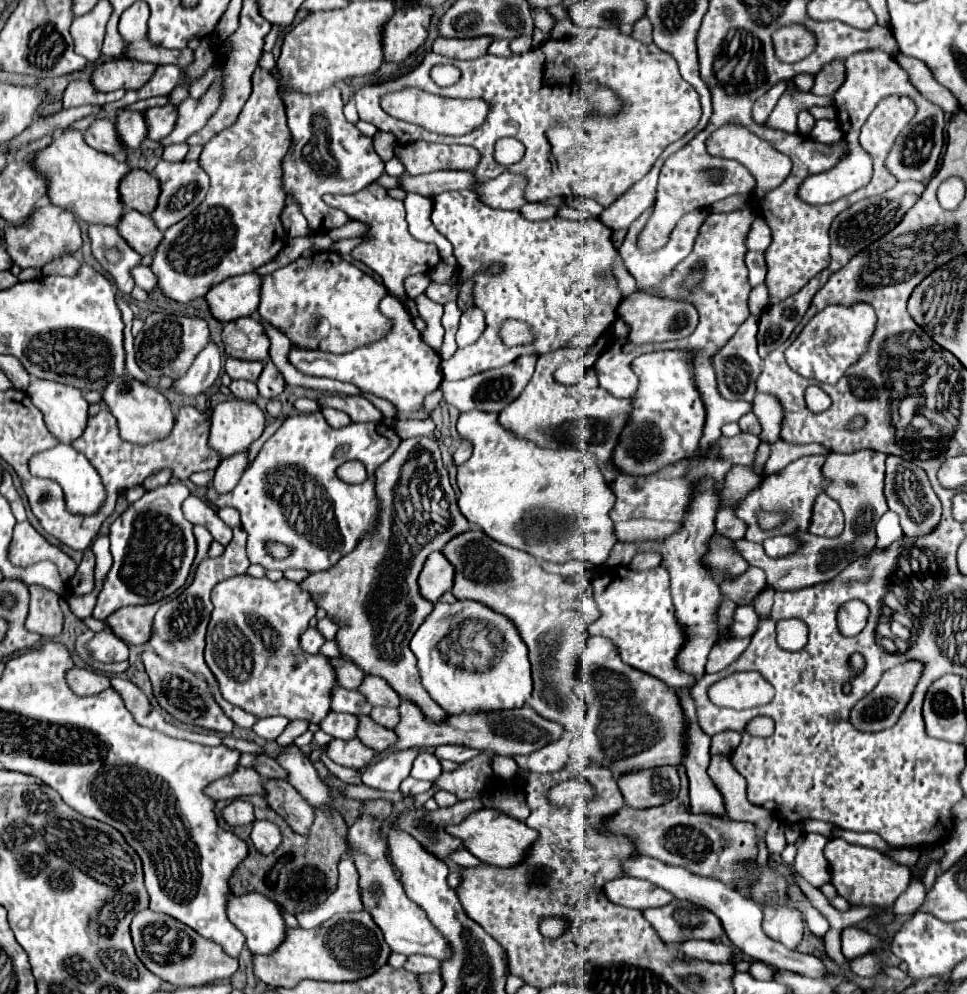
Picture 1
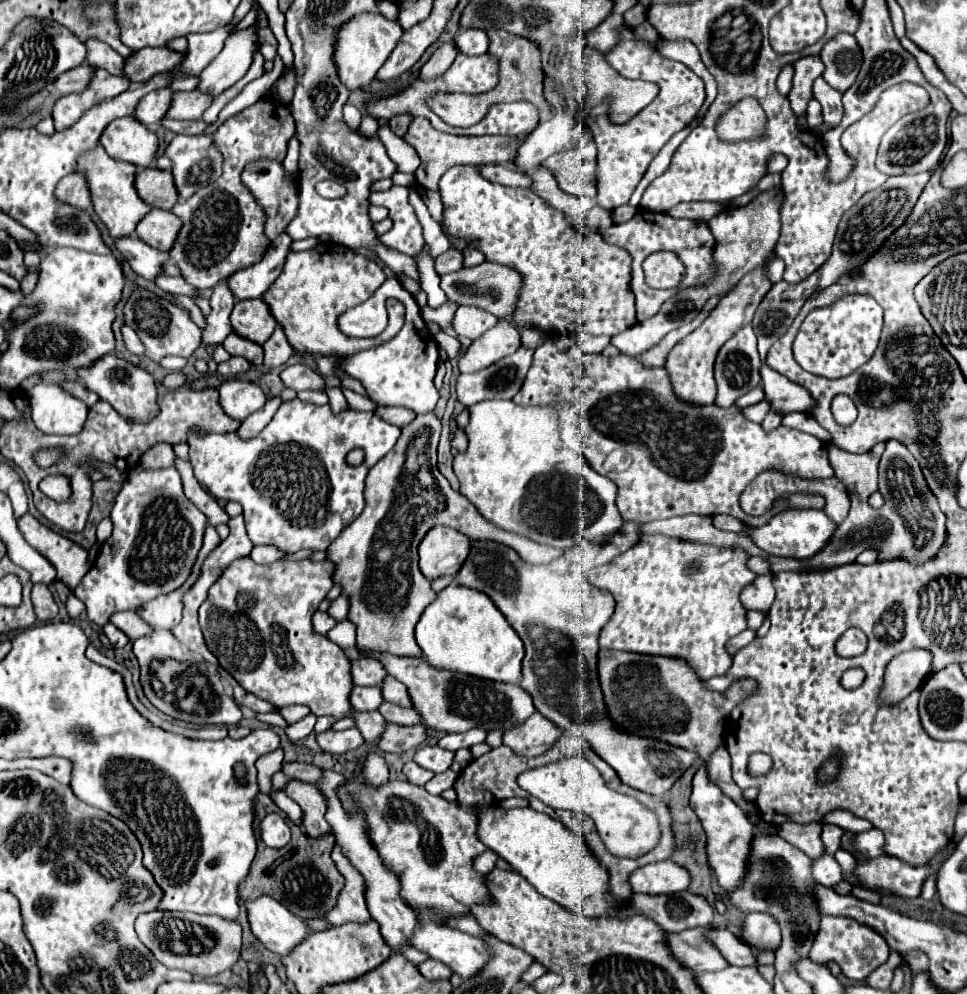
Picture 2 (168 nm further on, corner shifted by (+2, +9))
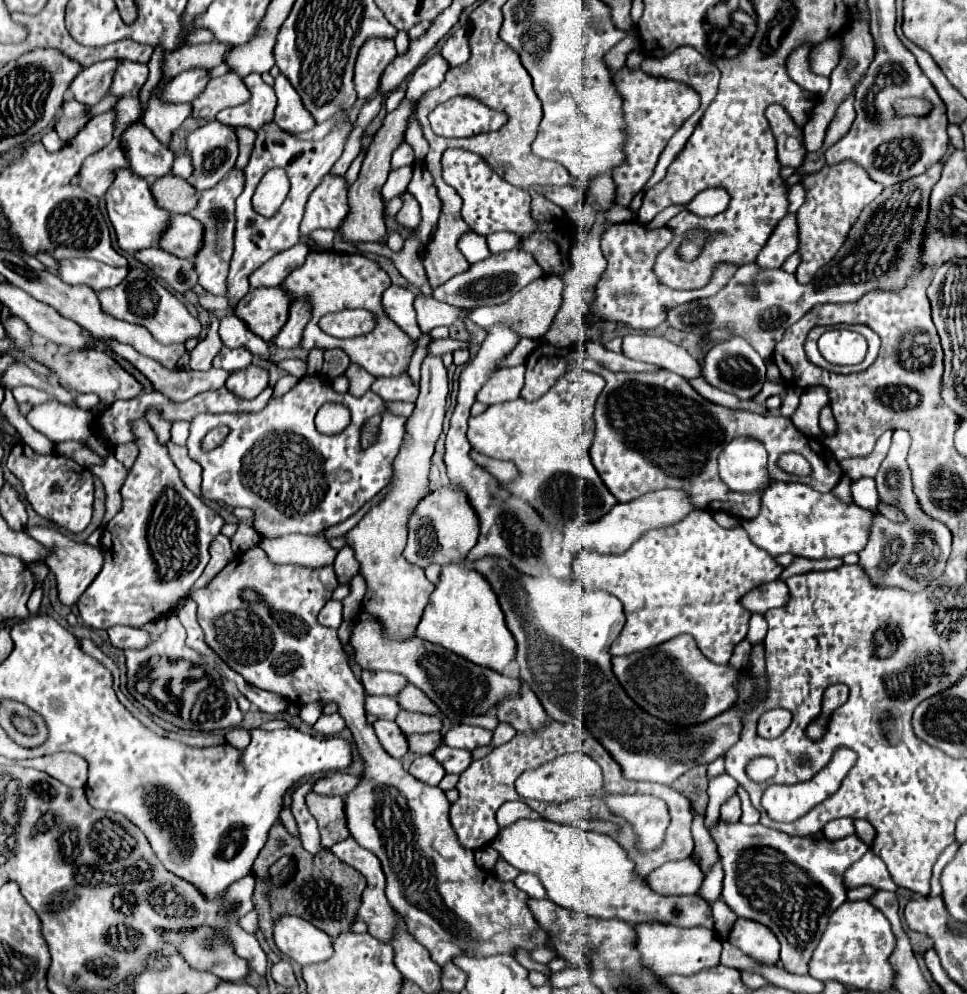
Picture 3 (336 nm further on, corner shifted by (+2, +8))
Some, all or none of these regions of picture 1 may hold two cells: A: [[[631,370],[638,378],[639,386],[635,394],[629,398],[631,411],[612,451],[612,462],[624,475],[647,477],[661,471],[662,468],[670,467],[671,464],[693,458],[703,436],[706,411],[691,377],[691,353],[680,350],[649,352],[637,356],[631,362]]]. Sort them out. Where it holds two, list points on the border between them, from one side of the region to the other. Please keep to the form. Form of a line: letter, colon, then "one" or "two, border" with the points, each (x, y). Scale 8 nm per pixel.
A: one

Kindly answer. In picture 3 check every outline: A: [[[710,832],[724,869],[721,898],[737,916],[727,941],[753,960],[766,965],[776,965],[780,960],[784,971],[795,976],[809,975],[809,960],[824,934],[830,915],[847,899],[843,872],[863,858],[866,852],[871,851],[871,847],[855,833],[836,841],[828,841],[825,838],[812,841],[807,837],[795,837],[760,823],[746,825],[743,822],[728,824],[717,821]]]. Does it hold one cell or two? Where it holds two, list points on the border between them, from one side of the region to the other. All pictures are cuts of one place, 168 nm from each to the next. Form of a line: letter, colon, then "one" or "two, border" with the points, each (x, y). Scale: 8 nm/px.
A: two, border (737, 917), (748, 917), (763, 923), (780, 944), (779, 959)

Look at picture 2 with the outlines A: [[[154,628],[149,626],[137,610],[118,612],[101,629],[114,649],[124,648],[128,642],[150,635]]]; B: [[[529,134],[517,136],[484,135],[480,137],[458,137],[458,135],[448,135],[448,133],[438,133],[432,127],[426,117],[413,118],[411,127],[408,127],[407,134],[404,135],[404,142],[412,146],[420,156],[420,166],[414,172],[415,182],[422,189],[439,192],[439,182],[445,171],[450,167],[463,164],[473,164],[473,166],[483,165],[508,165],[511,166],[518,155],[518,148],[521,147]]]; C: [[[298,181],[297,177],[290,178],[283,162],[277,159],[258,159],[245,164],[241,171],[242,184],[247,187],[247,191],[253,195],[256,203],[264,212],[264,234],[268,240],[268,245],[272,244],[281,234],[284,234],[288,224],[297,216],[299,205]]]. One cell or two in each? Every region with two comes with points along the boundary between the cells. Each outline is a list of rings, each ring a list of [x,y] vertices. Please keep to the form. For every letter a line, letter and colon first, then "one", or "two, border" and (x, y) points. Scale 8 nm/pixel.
A: two, border (109, 623), (115, 624), (130, 641)
B: one
C: one

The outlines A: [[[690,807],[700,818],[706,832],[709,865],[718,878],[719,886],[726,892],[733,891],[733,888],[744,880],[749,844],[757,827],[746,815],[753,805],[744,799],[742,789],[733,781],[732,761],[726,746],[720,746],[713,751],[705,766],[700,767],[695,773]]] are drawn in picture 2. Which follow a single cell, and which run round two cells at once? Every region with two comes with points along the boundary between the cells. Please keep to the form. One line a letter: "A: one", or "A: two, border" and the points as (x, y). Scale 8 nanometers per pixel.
A: two, border (705, 766), (707, 775), (725, 793), (732, 797), (745, 812)

